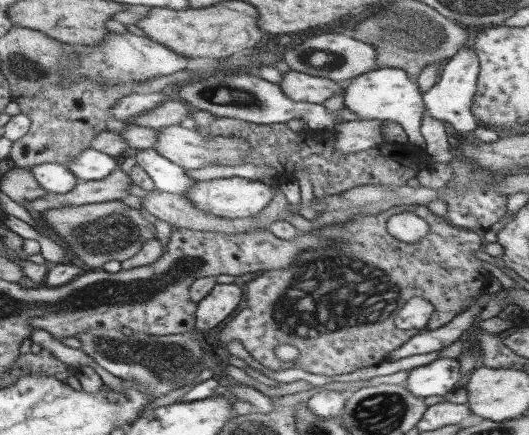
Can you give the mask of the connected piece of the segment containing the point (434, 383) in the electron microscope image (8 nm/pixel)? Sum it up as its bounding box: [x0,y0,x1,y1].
[406,358,460,397]

